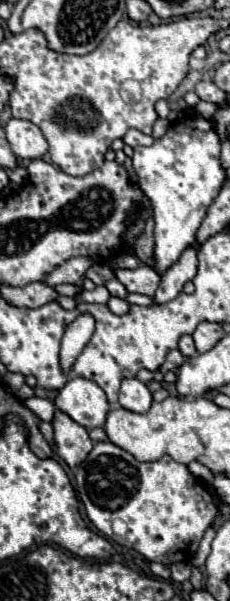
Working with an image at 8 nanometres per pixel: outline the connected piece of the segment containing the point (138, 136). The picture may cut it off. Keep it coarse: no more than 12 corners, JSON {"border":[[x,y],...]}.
{"border":[[140,130],[126,132],[124,142],[132,148],[152,146],[154,138]]}

